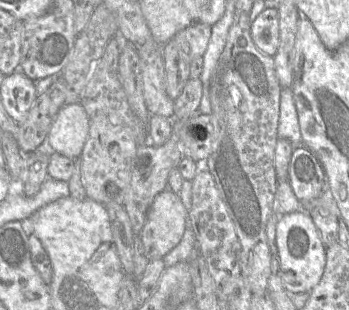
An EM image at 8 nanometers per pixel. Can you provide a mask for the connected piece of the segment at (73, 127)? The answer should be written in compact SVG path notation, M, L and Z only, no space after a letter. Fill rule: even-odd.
M64 105L54 118L47 135L52 149L70 159L80 158L89 135L90 118L82 105Z

